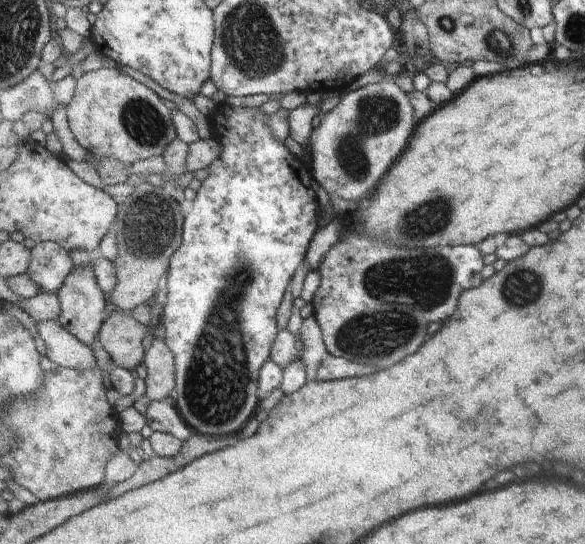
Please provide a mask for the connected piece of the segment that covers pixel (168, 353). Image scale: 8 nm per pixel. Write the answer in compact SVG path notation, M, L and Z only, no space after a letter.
M153 339L145 354L144 395L150 401L172 400L177 385L175 356L163 339Z

